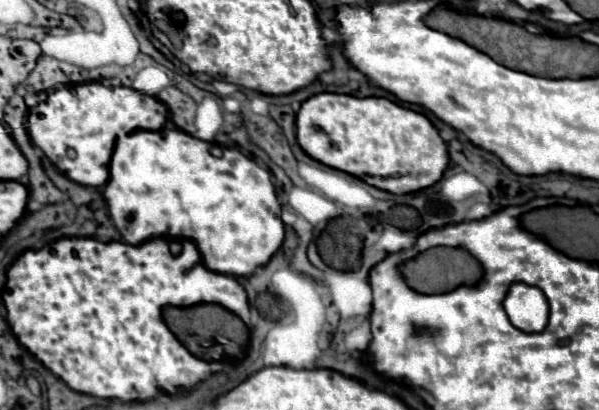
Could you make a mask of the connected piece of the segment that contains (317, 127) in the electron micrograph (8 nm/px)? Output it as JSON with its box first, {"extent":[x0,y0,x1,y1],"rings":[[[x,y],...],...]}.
{"extent":[297,94,447,194],"rings":[[[315,94],[307,98],[297,112],[297,142],[313,160],[361,178],[369,186],[391,194],[409,194],[435,184],[447,168],[447,144],[439,138],[433,124],[419,112],[397,106],[387,98],[355,98],[349,94]]]}

